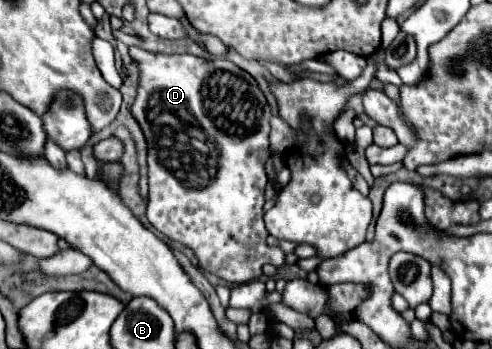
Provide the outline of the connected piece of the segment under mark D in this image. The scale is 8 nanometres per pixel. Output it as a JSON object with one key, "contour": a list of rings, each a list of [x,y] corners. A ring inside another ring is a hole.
{"contour":[[[130,46],[128,50],[130,58],[138,62],[138,70],[140,70],[140,78],[138,78],[138,94],[134,104],[130,106],[130,114],[136,118],[136,122],[140,124],[146,142],[148,142],[148,222],[160,230],[164,236],[168,236],[174,242],[180,242],[188,248],[194,250],[196,258],[198,258],[198,266],[226,282],[234,282],[234,284],[244,284],[244,282],[252,282],[258,280],[262,276],[262,266],[264,264],[272,264],[276,268],[282,268],[286,264],[286,254],[278,248],[266,246],[266,228],[264,228],[264,190],[268,184],[268,176],[264,172],[264,164],[270,156],[270,142],[268,142],[268,134],[270,134],[270,106],[264,98],[264,94],[260,92],[256,80],[244,72],[242,68],[238,68],[236,64],[232,64],[226,58],[214,58],[214,60],[206,60],[206,58],[198,58],[192,54],[154,54],[148,50],[142,50],[137,46]]]}

